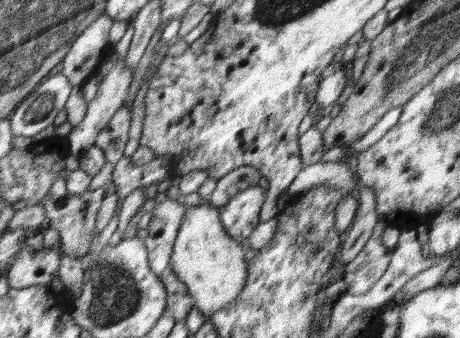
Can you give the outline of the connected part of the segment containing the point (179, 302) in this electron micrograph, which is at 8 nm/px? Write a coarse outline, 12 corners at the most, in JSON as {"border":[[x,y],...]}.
{"border":[[168,267],[159,280],[167,295],[165,311],[176,322],[192,311],[194,299]]}

